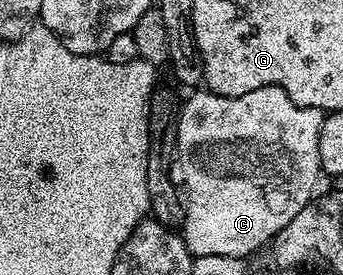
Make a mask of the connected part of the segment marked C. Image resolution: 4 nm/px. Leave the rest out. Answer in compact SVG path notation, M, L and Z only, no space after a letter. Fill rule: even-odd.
M280 88L249 90L249 94L241 94L240 96L218 96L216 92L210 90L195 90L188 96L191 97L184 104L182 101L177 112L177 146L175 147L177 168L178 171L179 168L183 171L183 180L187 183L187 192L185 188L187 213L181 229L183 241L187 249L190 250L192 257L228 256L229 258L247 258L250 252L257 251L262 244L270 245L274 241L275 235L281 230L285 230L285 226L289 226L289 222L293 222L293 218L297 218L297 214L301 214L301 210L305 210L305 206L311 203L316 195L315 183L321 180L317 138L321 138L321 122L325 113L322 108L297 106L293 102L293 98L289 98L289 94L285 94L285 90Z

